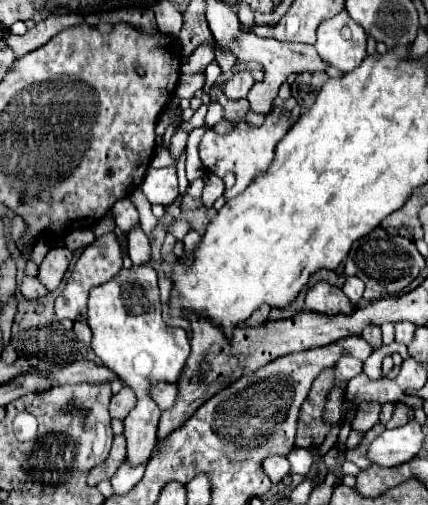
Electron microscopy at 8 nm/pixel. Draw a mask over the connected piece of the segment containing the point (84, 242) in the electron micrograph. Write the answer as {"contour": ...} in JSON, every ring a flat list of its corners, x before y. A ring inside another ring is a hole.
{"contour":[[77,228,77,230,69,232,69,234,65,236,65,240,63,240,63,244,65,244,67,248,71,248,71,250,85,248,85,246,89,246,89,244,93,244,93,242,95,242,95,234,93,234,93,230,89,230,89,228]]}

